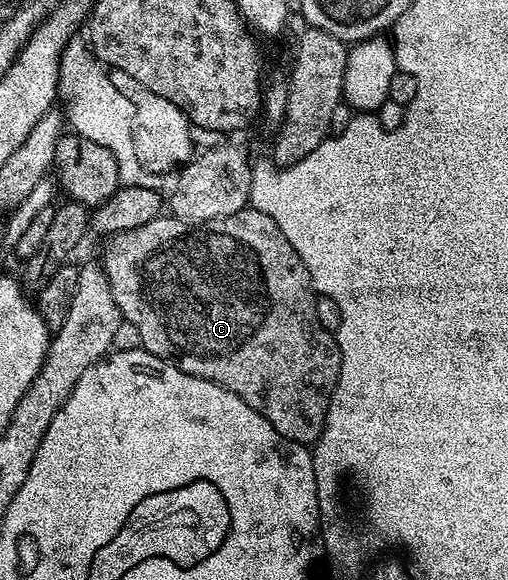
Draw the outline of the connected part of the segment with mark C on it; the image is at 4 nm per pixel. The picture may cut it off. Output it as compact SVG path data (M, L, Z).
M249 207L236 211L236 215L228 215L224 219L212 219L203 225L189 225L173 215L160 215L144 227L136 227L127 233L116 233L109 238L106 250L102 253L100 264L106 273L108 283L112 287L112 297L116 307L122 313L122 320L132 323L136 331L140 331L142 348L147 349L152 355L156 355L165 361L171 361L177 369L183 369L188 375L199 377L205 381L216 383L244 399L252 411L260 411L280 435L284 435L289 441L295 441L301 445L310 447L317 441L326 422L326 412L330 406L330 396L338 382L340 375L340 351L338 339L333 333L329 333L324 327L320 327L320 319L316 319L316 303L318 297L308 267L300 255L284 239L280 227L264 211L256 211Z

